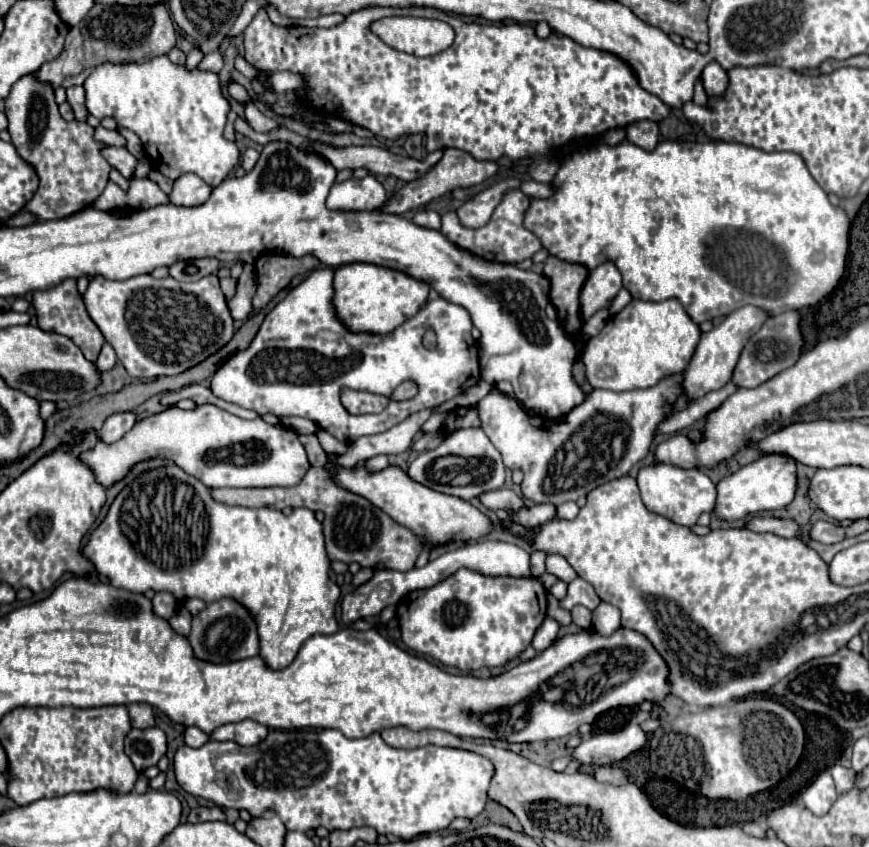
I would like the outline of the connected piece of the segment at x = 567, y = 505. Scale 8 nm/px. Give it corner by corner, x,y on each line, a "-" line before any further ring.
564,502
558,506
558,518
566,518
566,520
572,520
578,516
578,504
576,502

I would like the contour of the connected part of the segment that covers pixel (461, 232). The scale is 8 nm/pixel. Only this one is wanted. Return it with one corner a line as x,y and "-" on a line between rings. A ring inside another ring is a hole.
508,190
502,198
502,202
496,206
490,222
484,228
478,230
468,230
464,226
460,226
460,222
456,220
456,214
444,214
442,216
442,228
440,232
456,246
484,258
484,260
492,260
492,262
506,262
506,264
516,264
522,260
532,258
532,254
536,254
542,246
540,240
522,226
522,218
524,212
528,208
528,196
520,190

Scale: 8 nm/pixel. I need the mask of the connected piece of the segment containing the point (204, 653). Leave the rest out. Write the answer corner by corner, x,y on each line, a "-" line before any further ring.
230,598
212,602
198,616
194,616
188,642
198,660
212,662
212,664
224,664
232,660
246,660
246,658
258,656
256,624
244,606
240,610
240,604

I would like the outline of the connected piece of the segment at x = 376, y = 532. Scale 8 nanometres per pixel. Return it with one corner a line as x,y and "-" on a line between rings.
300,434
300,442
310,454
312,466
298,486
292,486
292,488
220,488
220,490
210,490
212,498
226,506
248,506
248,508
276,506
278,510
282,510
284,506
290,506
290,508
304,506
310,510
322,510
326,514
324,530
334,532
334,538
326,538
326,552
330,560
340,560
346,564
358,562
360,566
368,566
372,570
390,568
390,570
406,572
414,568
414,562
422,552
422,540
416,534
412,534
408,528
396,524
388,514
384,514
380,508
366,502
362,496
352,494
346,488
340,488
334,482
332,470
326,470
326,454
314,434
312,436

